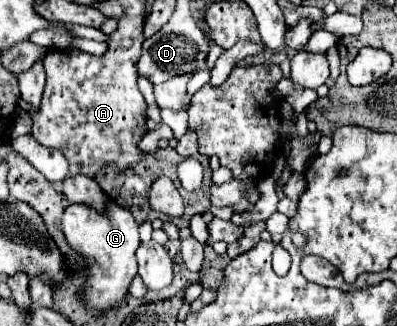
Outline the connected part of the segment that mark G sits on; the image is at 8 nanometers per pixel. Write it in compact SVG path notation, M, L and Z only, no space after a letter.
M108 200L106 210L98 212L86 204L70 204L64 210L62 228L66 240L74 250L78 250L90 264L86 264L86 274L90 276L84 288L84 304L94 310L116 308L120 300L128 294L128 286L136 276L136 248L140 244L138 238L138 222L132 212L124 206Z

